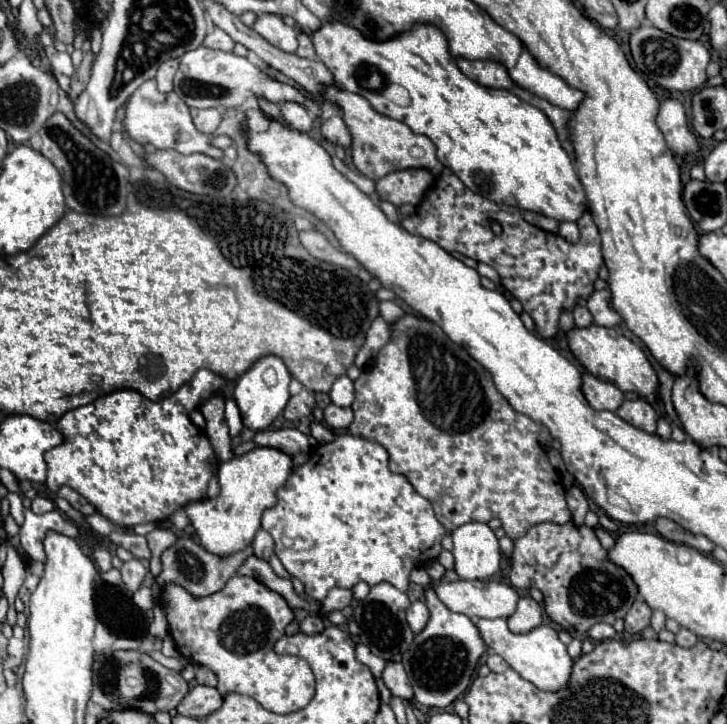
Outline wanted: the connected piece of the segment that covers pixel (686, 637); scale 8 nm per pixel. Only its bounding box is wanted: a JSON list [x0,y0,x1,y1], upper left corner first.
[676,628,698,648]

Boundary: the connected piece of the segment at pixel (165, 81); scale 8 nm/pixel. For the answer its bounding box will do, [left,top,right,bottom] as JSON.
[156,58,178,92]

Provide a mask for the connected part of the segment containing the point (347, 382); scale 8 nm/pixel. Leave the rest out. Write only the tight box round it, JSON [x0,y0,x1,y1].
[330,374,354,406]

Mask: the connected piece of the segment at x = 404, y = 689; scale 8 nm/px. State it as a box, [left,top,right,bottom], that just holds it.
[382,660,412,700]

